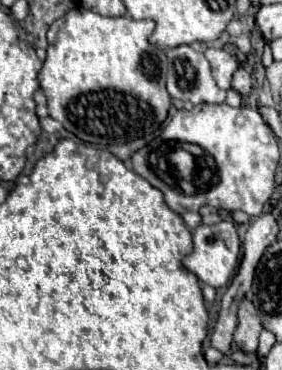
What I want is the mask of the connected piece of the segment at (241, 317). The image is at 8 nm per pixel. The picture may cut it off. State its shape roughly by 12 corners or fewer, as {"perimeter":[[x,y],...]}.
{"perimeter":[[241,299],[233,339],[255,353],[263,325],[253,303]]}

